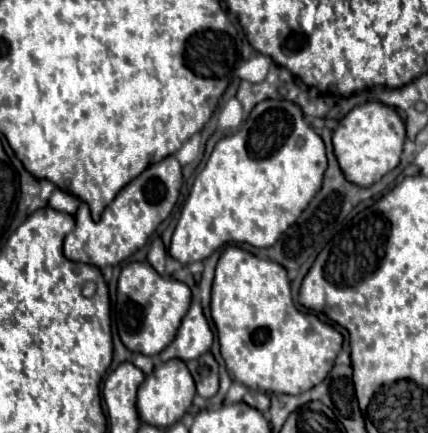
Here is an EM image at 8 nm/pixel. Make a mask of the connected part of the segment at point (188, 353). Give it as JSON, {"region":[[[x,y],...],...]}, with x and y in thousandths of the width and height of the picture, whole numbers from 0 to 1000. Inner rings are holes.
{"region":[[[460,693],[446,697],[442,721],[432,725],[418,762],[414,762],[414,781],[400,790],[400,799],[390,799],[371,827],[376,831],[451,831],[465,827],[474,813],[488,813],[498,794],[498,767],[484,748],[484,734],[465,707]]]}

